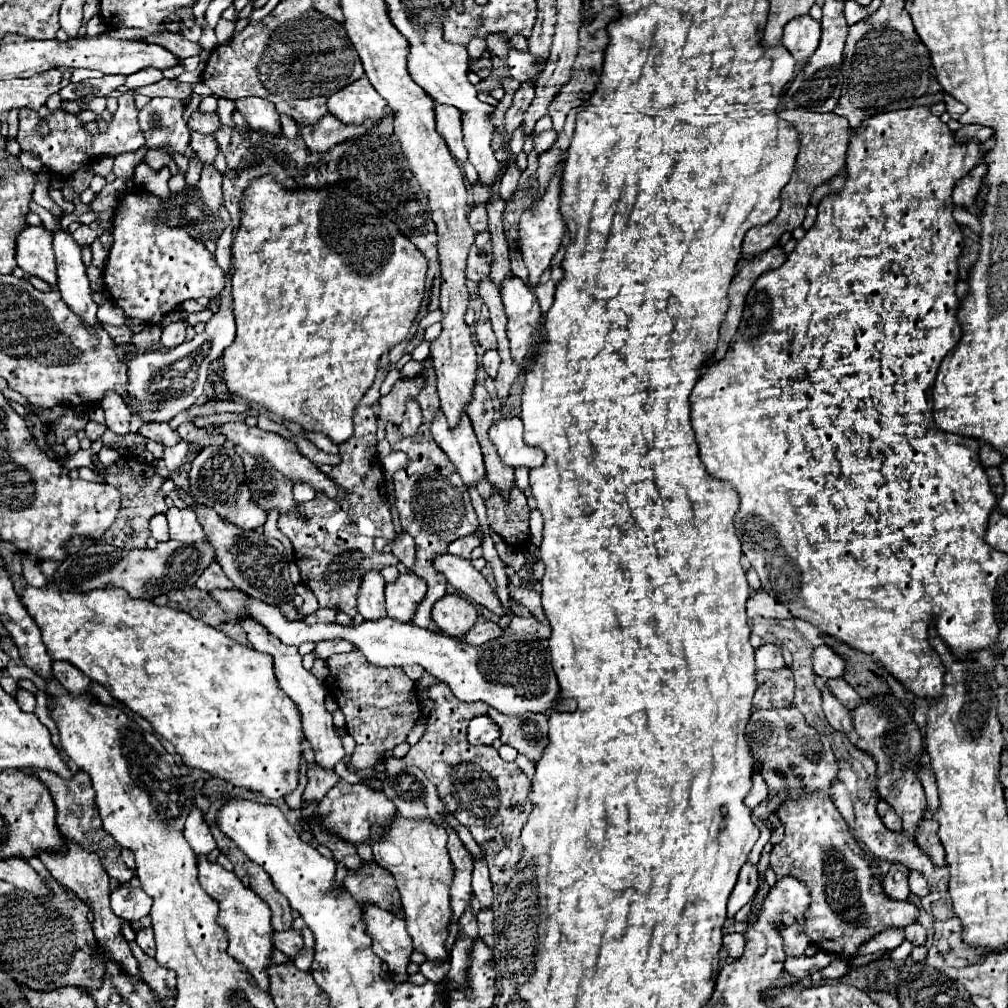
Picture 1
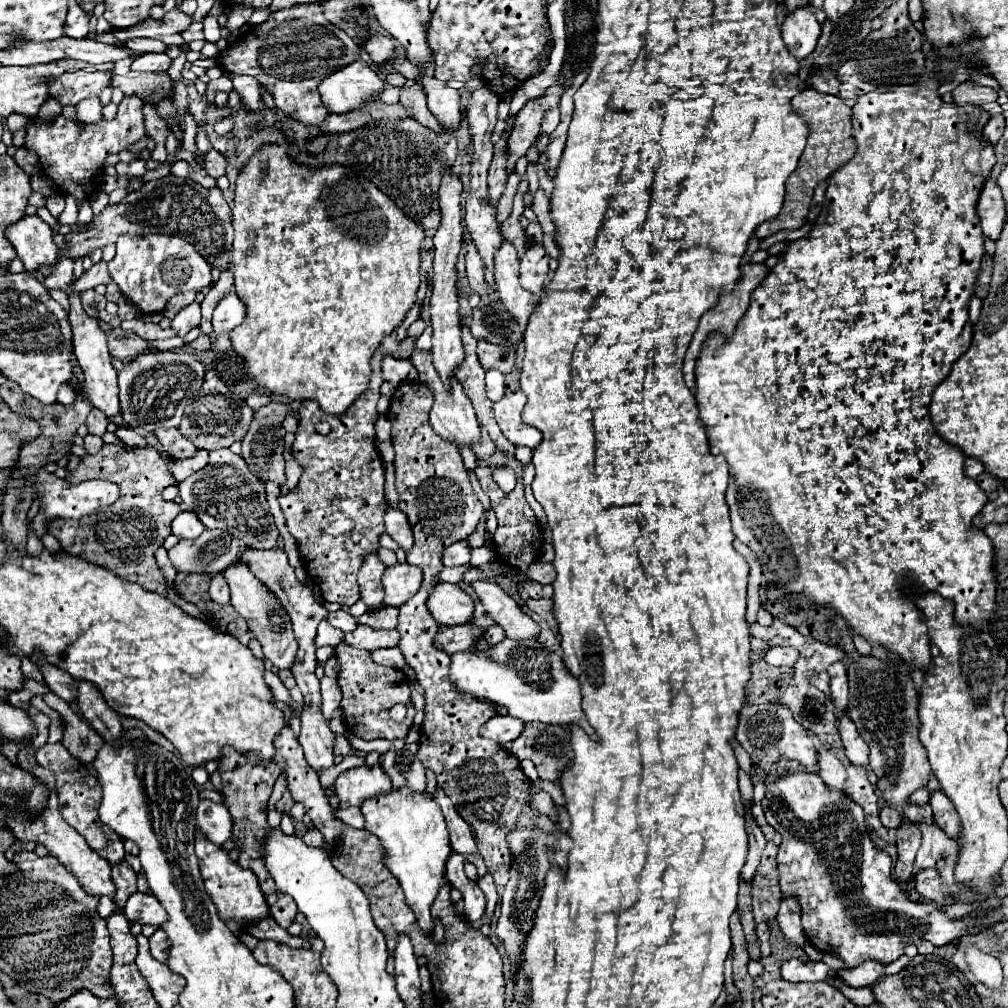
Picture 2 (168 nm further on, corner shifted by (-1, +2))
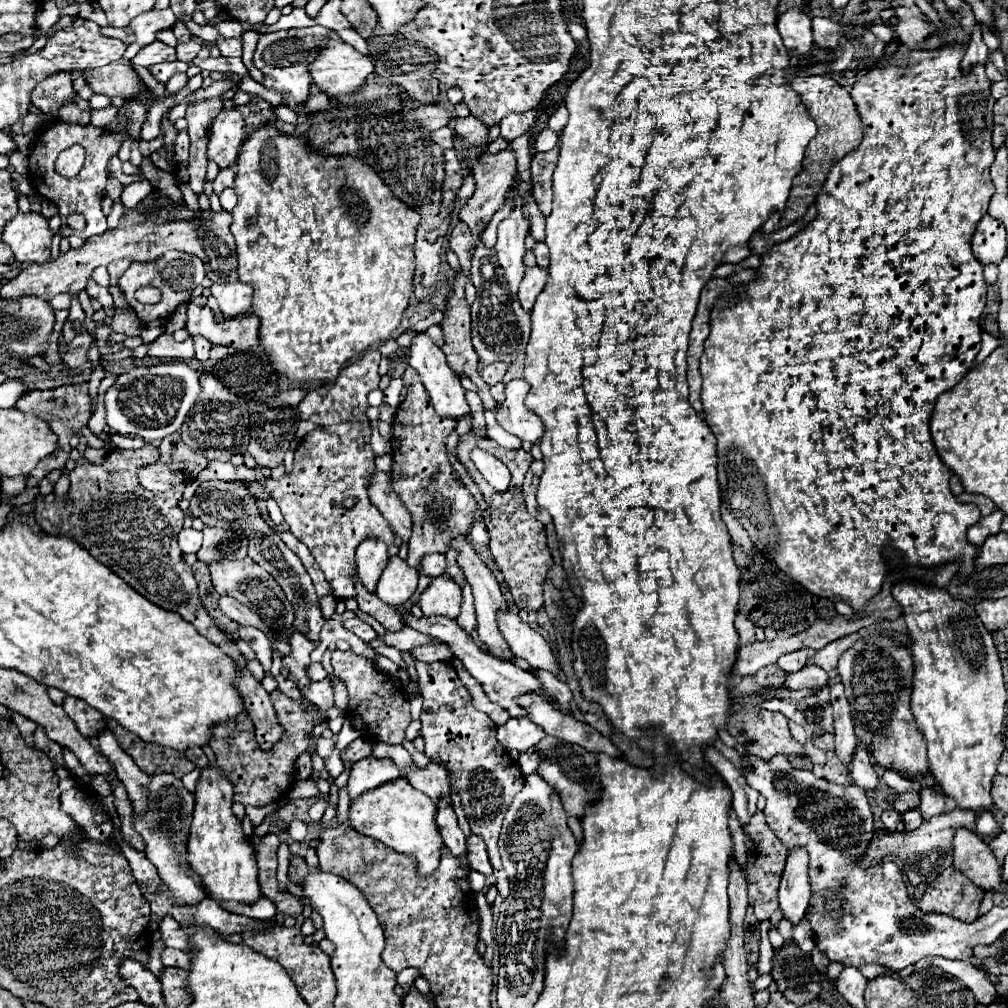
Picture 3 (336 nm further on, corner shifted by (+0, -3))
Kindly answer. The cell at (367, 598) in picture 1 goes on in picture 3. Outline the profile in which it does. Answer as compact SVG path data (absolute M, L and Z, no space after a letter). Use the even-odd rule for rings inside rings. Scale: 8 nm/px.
M363 540L363 544L359 544L357 548L357 572L359 572L359 580L365 584L365 588L369 592L375 592L375 584L381 576L381 572L385 570L389 560L387 554L387 544L383 544L381 540Z

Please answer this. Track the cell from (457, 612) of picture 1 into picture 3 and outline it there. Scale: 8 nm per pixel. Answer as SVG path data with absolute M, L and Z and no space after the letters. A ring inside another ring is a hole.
M447 576L431 578L429 586L419 596L419 608L425 616L447 616L455 618L459 614L461 604L461 588Z

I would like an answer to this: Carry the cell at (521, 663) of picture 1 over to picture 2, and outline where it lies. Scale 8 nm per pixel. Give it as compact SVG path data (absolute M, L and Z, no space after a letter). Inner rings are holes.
M504 639L488 649L462 651L450 657L452 685L476 699L488 699L500 707L506 707L508 715L522 721L542 721L552 725L576 723L590 737L596 739L580 707L580 683L564 671L560 651L550 651L544 643L534 639Z

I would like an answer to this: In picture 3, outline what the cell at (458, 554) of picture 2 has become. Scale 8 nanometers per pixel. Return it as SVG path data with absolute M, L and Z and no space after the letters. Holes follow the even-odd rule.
M431 554L423 558L423 564L419 564L419 574L423 576L441 576L445 574L445 556L443 554Z

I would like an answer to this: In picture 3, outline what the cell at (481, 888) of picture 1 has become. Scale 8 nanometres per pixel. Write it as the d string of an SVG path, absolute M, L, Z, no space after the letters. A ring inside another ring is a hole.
M429 762L425 768L411 764L411 768L407 768L407 780L413 788L433 798L433 802L437 802L441 796L449 798L449 776L443 764Z

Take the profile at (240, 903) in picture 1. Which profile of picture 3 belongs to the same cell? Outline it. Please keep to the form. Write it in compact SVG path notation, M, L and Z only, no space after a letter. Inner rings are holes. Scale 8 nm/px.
M215 764L201 770L195 788L195 810L187 842L187 862L203 878L209 896L215 902L237 900L243 904L255 904L261 898L257 882L255 848L249 836L245 836L241 820L233 814L233 784L219 772Z

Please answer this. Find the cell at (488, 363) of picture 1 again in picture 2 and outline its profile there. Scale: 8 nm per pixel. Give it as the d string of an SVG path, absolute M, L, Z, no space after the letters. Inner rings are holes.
M496 369L486 371L486 391L492 401L500 401L504 397L504 375Z

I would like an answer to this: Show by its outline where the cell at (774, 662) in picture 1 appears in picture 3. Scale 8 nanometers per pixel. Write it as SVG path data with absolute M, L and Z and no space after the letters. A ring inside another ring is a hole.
M797 650L797 652L789 652L789 654L785 654L785 656L781 656L779 658L779 668L781 670L785 670L785 672L797 672L797 670L801 670L803 666L805 666L805 662L807 662L807 658L809 658L809 650Z

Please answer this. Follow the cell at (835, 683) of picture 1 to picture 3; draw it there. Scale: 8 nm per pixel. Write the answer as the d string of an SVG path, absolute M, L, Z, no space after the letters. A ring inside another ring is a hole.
M807 664L805 668L801 668L795 674L787 674L783 686L789 690L803 690L803 688L815 688L821 690L823 686L829 684L829 676L823 668Z

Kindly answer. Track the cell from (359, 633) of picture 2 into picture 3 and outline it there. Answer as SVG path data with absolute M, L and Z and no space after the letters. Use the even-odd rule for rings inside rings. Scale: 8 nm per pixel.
M405 626L399 632L387 632L387 636L383 636L383 640L389 646L395 646L397 650L413 650L415 646L423 646L423 644L431 642L433 638L427 636L427 634L421 634L421 632L413 630L409 626Z

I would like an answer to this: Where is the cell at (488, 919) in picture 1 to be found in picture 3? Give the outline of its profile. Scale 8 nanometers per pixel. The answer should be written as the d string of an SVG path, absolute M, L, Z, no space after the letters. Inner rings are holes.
M471 834L467 838L467 860L469 860L471 870L477 870L485 876L493 874L493 868L489 864L489 856L487 856L487 850L485 850L485 842L477 834Z

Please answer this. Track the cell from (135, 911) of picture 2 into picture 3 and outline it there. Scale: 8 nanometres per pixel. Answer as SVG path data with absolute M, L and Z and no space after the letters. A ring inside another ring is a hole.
M165 916L159 922L159 930L161 930L161 938L167 946L191 952L191 946L189 946L191 940L187 940L187 932L183 932L183 926L179 922L175 922L171 916Z

